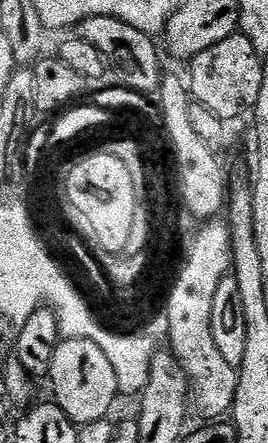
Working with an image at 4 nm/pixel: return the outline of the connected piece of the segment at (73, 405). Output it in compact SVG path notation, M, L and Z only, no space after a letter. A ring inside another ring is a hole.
M62 339L58 343L55 357L51 357L47 383L53 386L52 398L57 406L67 413L72 423L78 425L106 418L113 402L119 399L115 369L111 361L107 361L107 353L103 353L95 341L86 339Z

